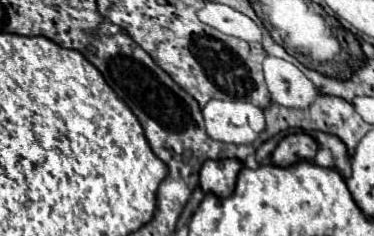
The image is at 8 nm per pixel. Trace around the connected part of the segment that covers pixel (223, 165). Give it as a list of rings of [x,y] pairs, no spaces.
[[[239,159],[205,161],[201,167],[201,189],[205,193],[215,193],[217,197],[229,197],[241,167],[243,163]]]

